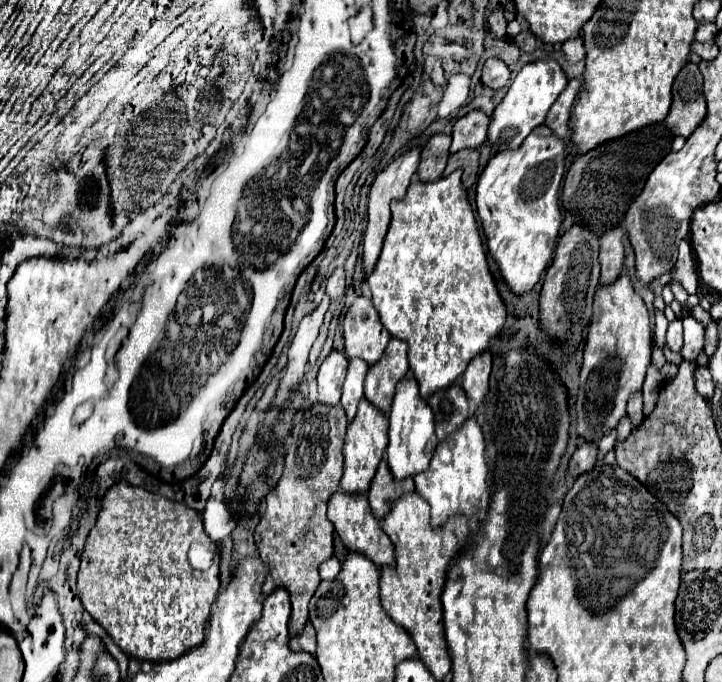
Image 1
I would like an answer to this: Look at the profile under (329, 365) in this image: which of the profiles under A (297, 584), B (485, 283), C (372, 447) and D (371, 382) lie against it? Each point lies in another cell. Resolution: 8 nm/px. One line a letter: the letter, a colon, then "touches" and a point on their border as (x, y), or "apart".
A: touches (328, 405)
B: apart
C: apart
D: apart

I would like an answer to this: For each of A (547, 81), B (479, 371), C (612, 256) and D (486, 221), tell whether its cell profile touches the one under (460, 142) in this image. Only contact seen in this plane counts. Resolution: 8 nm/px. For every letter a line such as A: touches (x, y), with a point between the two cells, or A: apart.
A: touches (487, 130)
B: apart
C: apart
D: apart

